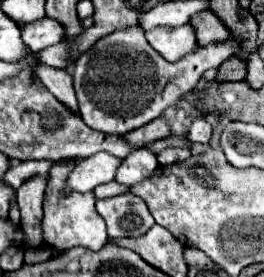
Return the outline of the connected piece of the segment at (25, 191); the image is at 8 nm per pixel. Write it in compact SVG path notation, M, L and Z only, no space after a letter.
M36 176L24 182L18 190L18 208L20 208L20 228L26 236L24 240L24 250L34 250L44 246L42 238L42 204L44 204L44 194L46 194L46 180Z

